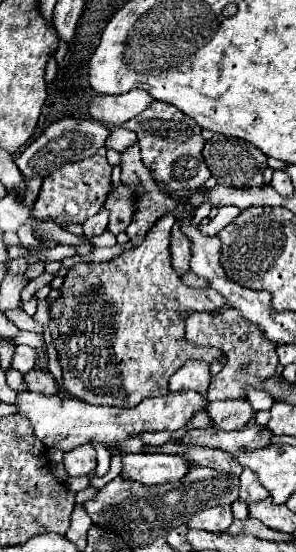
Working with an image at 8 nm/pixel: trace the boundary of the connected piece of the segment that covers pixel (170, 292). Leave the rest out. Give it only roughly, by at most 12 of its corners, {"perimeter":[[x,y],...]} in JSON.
{"perimeter":[[141,246],[71,266],[53,304],[71,396],[135,408],[189,358],[185,318],[227,300]]}

